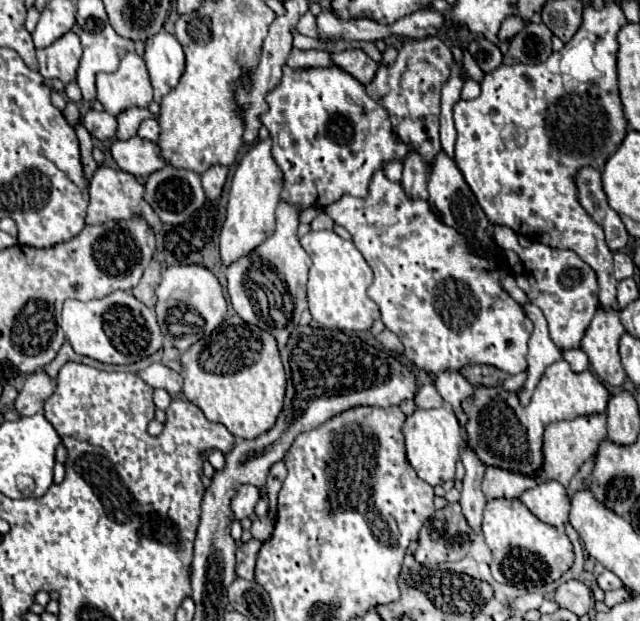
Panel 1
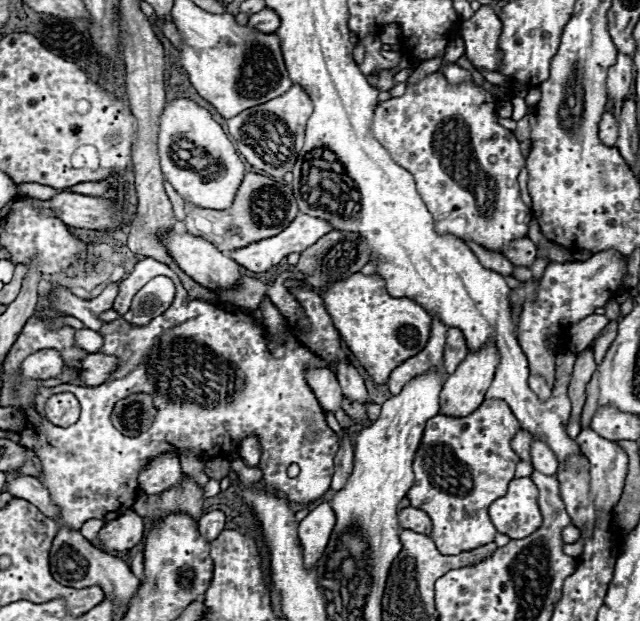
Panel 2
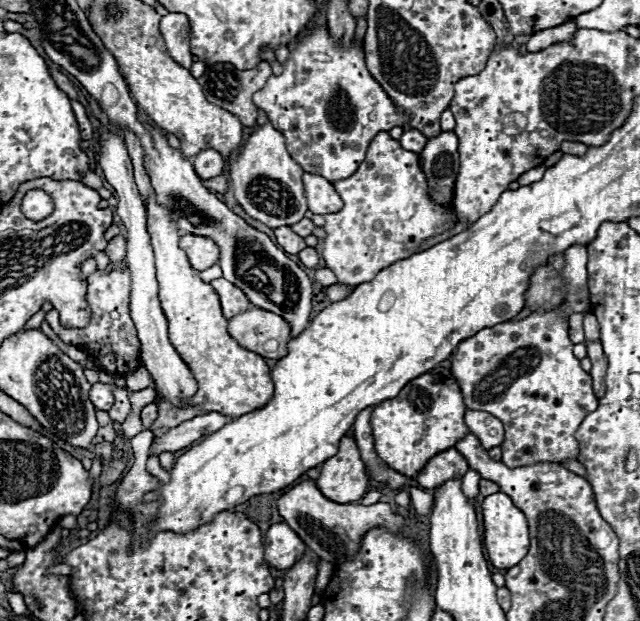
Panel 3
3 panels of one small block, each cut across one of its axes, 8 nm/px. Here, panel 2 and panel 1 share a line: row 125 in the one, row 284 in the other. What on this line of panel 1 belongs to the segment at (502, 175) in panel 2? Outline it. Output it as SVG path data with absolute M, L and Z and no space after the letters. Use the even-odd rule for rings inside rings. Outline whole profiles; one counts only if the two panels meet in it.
M384 172L380 174L374 174L372 182L370 182L370 192L368 192L368 198L340 198L340 202L328 206L326 210L332 220L340 226L344 226L352 238L354 238L354 244L356 248L362 252L362 256L366 258L366 262L370 264L370 268L374 270L374 282L372 286L368 288L368 296L378 304L380 308L380 318L384 322L384 326L388 330L392 330L400 342L404 344L404 356L422 372L430 374L430 376L436 376L440 372L446 372L446 370L454 370L454 372L460 372L462 368L466 366L472 366L472 364L486 364L486 366L496 366L498 370L502 372L508 372L508 374L520 374L526 370L526 354L528 354L528 338L532 334L532 320L524 314L524 310L520 308L520 304L508 296L508 292L504 292L504 288L500 286L500 278L506 274L506 270L494 260L494 258L480 258L476 254L472 254L472 250L468 250L468 246L472 246L472 242L468 242L468 238L460 238L460 234L456 234L450 226L444 226L444 222L440 222L436 218L436 214L432 210L428 210L428 202L420 202L420 200L408 200L402 186L398 182L390 182Z

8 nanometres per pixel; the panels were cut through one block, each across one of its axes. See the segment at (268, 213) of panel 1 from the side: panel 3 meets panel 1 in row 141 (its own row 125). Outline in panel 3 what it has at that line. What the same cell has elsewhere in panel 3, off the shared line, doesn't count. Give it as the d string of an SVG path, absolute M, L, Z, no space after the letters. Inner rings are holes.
M270 122L258 126L258 130L240 150L240 156L236 156L236 160L230 164L230 180L238 204L248 216L266 224L268 228L292 226L304 218L308 204L304 198L302 174L304 170L286 152L282 132L274 130Z

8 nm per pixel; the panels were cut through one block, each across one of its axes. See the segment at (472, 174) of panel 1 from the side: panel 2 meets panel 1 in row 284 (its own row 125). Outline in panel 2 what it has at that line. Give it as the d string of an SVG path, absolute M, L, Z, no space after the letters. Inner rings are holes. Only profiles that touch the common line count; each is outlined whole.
M604 112L600 120L600 140L604 146L614 146L616 144L616 134L618 134L618 124L616 120L608 120L608 112Z

